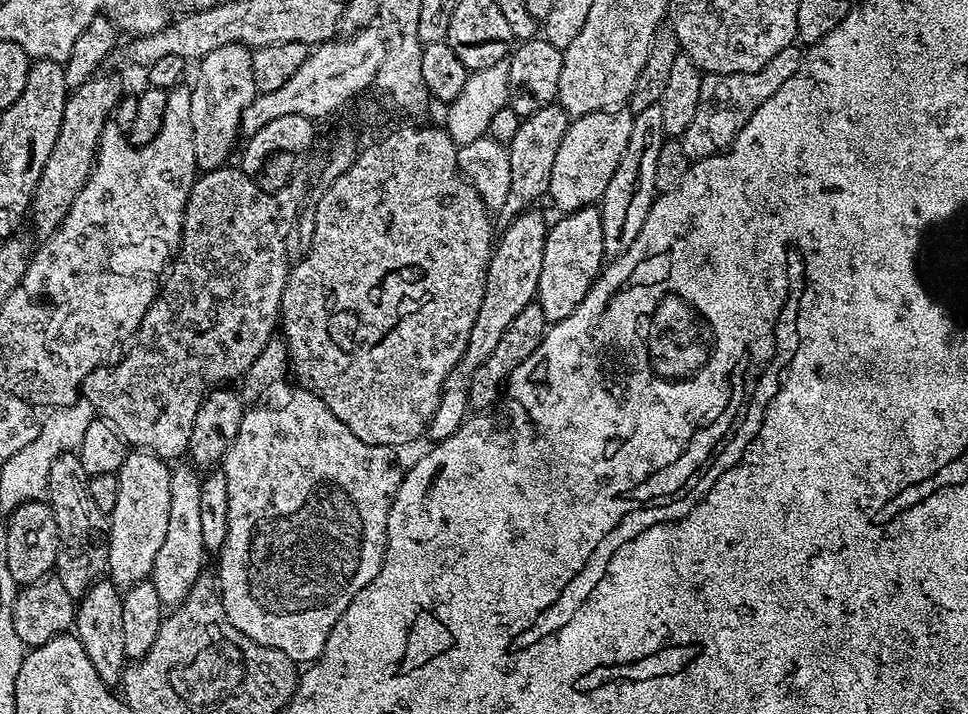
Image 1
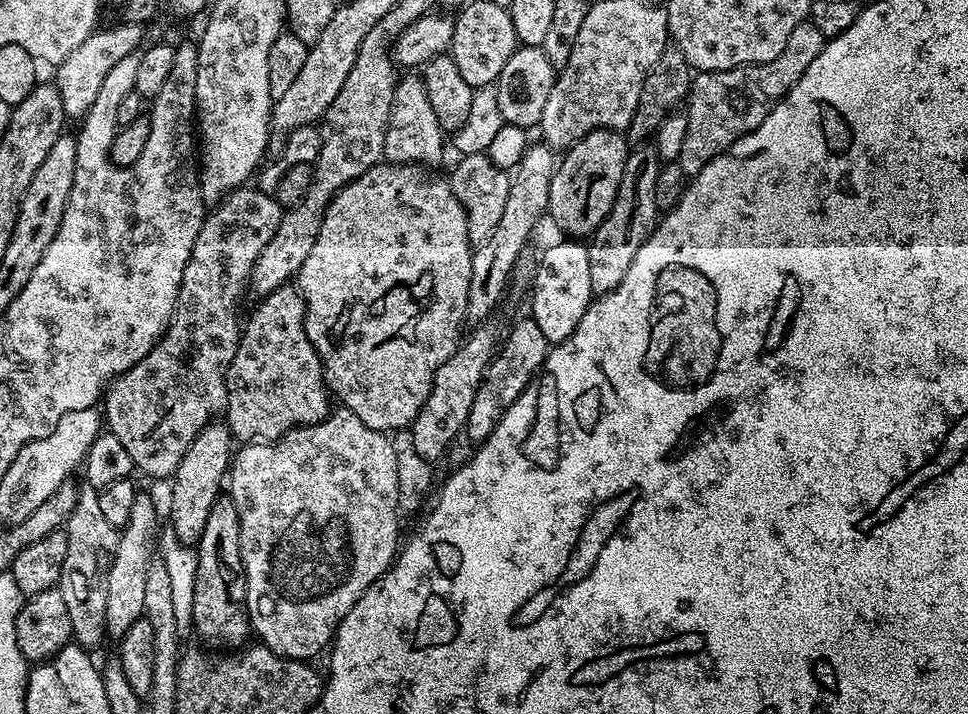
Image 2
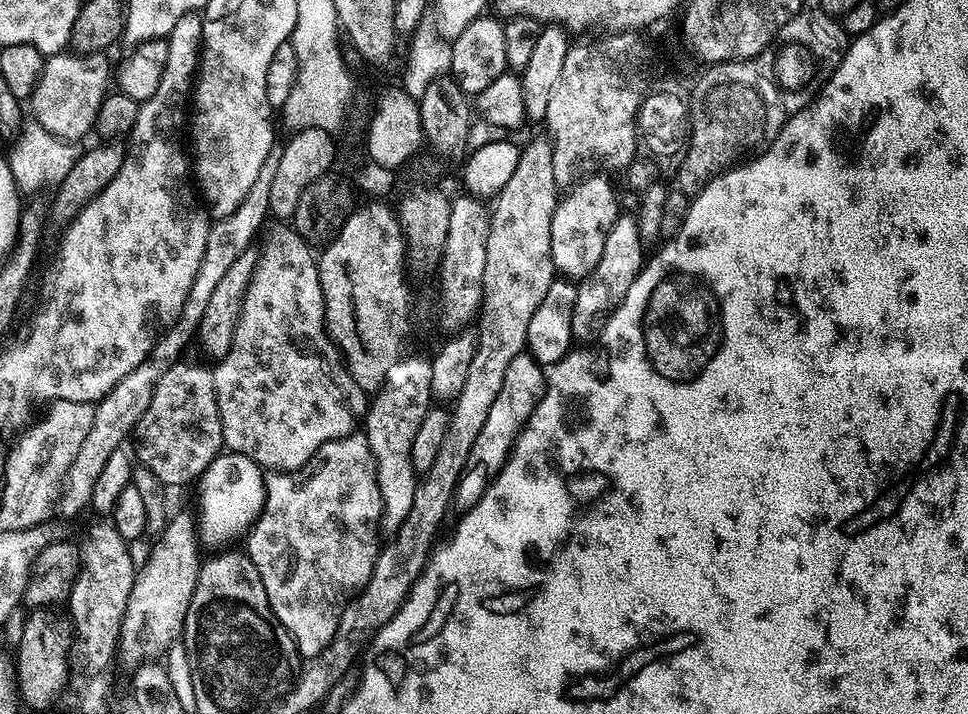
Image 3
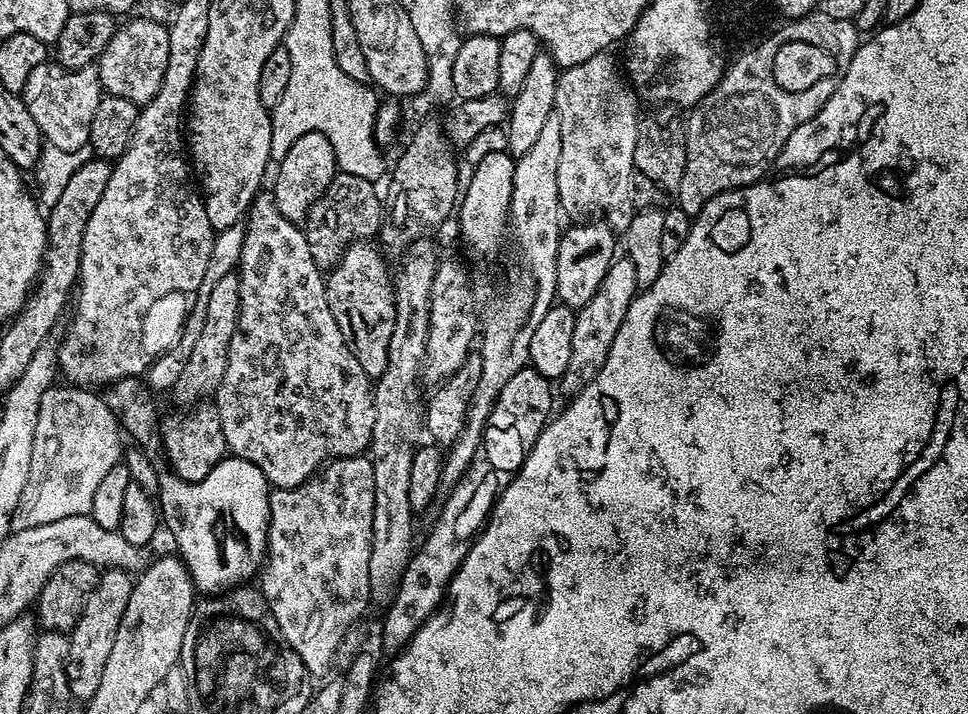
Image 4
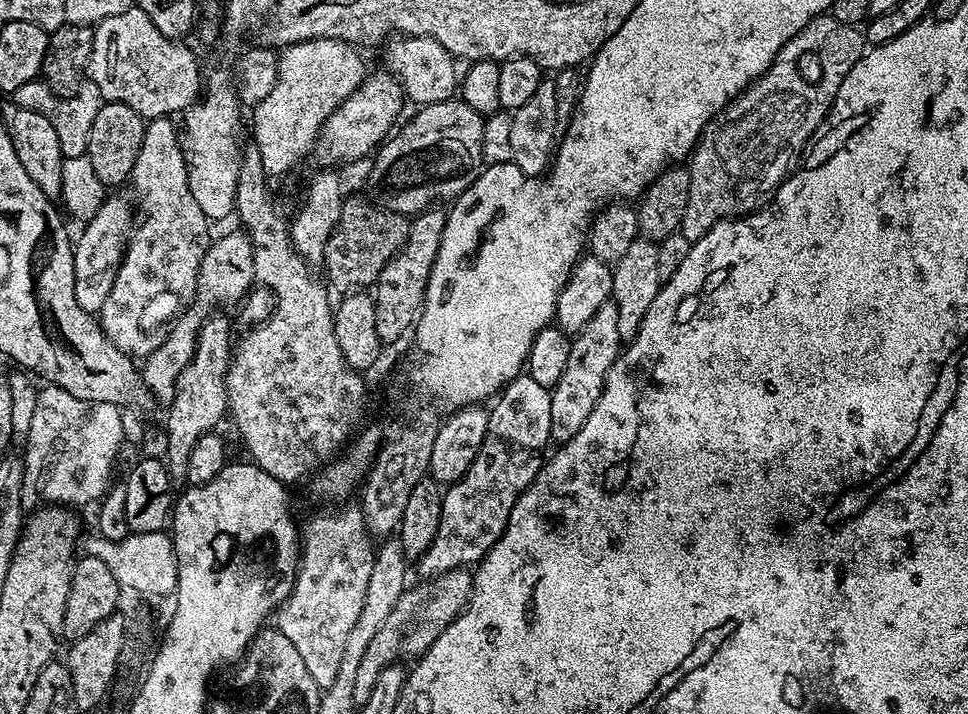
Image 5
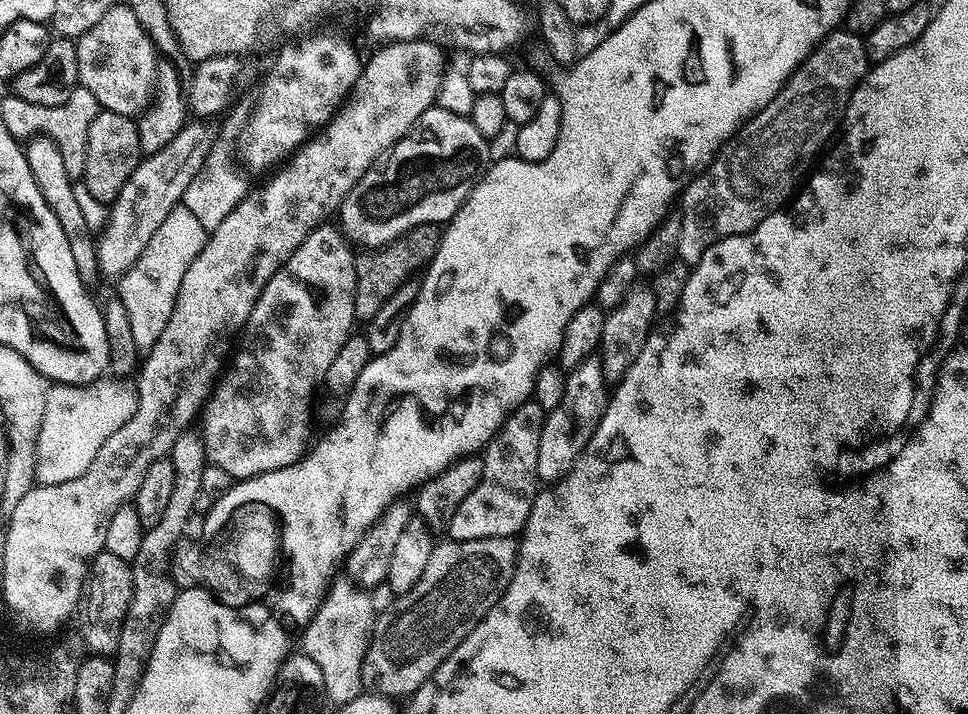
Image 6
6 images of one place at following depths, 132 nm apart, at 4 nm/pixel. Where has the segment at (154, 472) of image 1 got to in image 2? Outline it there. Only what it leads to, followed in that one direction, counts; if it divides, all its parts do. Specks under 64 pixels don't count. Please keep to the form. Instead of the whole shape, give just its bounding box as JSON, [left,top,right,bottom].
[105,492,158,639]

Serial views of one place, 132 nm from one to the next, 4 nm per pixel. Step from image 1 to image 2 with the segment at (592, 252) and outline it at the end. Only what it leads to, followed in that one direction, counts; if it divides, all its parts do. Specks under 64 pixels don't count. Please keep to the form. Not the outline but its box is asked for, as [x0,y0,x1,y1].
[530,238,594,345]

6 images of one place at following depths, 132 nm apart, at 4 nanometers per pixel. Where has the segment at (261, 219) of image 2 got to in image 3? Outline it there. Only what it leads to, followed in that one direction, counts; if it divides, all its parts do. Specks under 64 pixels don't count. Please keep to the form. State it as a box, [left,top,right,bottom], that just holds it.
[134,363,224,486]

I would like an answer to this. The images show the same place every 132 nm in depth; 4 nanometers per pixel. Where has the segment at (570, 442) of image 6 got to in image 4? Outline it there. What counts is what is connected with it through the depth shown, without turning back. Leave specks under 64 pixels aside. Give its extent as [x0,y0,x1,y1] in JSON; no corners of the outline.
[558,255,638,394]

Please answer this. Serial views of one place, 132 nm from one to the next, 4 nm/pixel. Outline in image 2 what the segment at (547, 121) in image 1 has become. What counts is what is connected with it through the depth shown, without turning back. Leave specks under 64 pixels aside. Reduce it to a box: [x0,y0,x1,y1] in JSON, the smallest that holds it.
[466,142,558,326]

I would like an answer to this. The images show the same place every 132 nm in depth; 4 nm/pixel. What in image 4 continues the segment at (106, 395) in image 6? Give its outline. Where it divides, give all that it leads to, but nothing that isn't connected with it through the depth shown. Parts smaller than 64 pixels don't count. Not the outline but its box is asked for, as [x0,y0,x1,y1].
[12,386,122,532]

